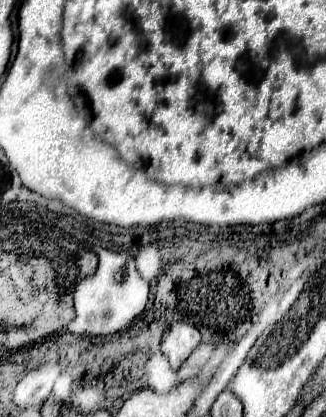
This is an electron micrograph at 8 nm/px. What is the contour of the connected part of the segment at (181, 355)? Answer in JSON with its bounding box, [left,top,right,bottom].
[161,322,201,370]

